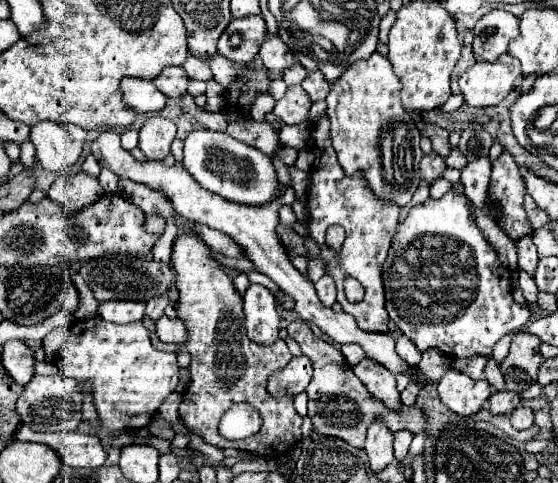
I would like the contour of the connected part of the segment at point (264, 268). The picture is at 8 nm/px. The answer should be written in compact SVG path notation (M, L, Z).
M101 132L99 138L95 138L91 142L91 154L97 158L101 168L109 168L113 170L119 178L131 178L135 182L143 182L149 188L157 188L161 190L175 206L177 214L187 218L189 222L199 222L205 224L209 228L215 228L219 232L225 232L229 236L233 236L233 240L237 240L237 244L241 244L241 248L245 250L247 258L255 264L255 268L261 274L267 274L293 302L295 302L295 312L309 324L317 324L329 338L333 338L339 344L361 344L363 350L367 352L367 356L379 364L383 364L387 370L391 370L393 374L407 374L409 372L409 364L405 364L405 360L401 360L395 352L395 338L385 332L363 332L357 322L353 320L353 316L349 314L335 314L333 310L325 308L315 292L315 286L309 278L305 278L287 258L287 252L279 240L277 234L277 226L279 226L279 208L281 208L281 200L273 200L273 204L269 204L269 208L245 208L243 204L233 204L229 200L225 200L223 196L217 196L215 192L205 190L201 184L197 184L197 180L183 168L183 166L171 166L165 168L161 166L161 162L137 162L127 150L121 148L119 144L119 132Z

